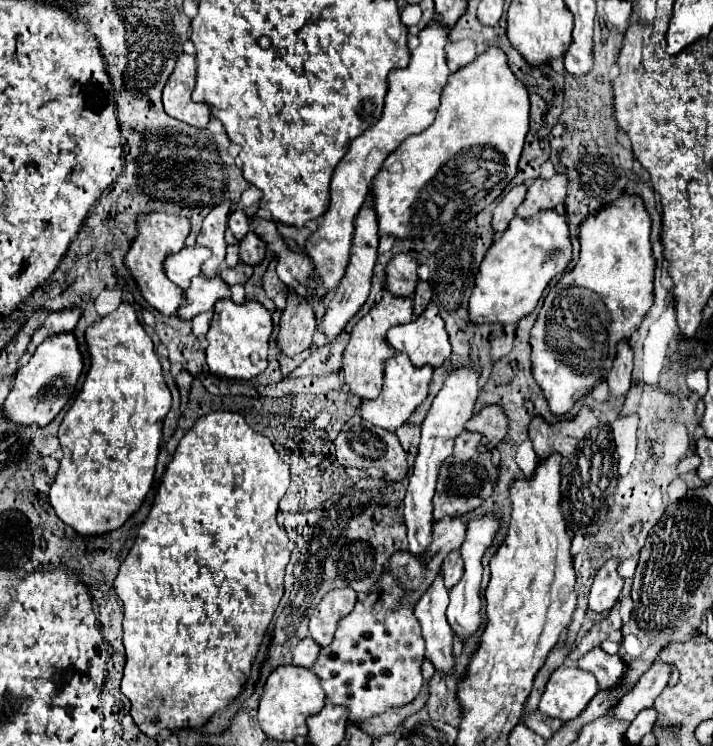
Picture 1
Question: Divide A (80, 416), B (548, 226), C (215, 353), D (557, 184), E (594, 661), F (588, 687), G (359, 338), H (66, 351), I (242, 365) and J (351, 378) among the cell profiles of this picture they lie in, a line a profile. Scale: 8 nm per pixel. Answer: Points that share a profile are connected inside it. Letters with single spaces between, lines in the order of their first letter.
A
B
C I
D
E
F
G J
H

